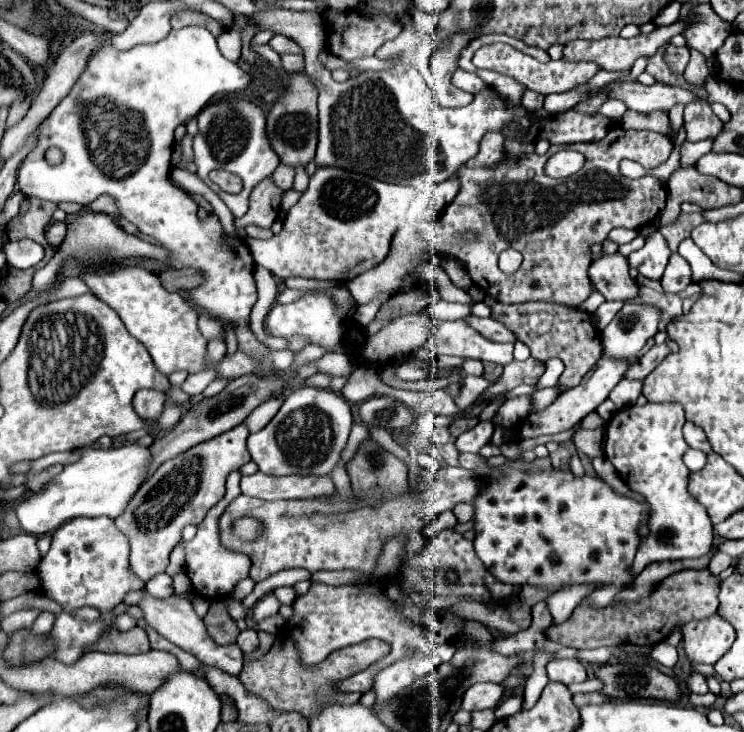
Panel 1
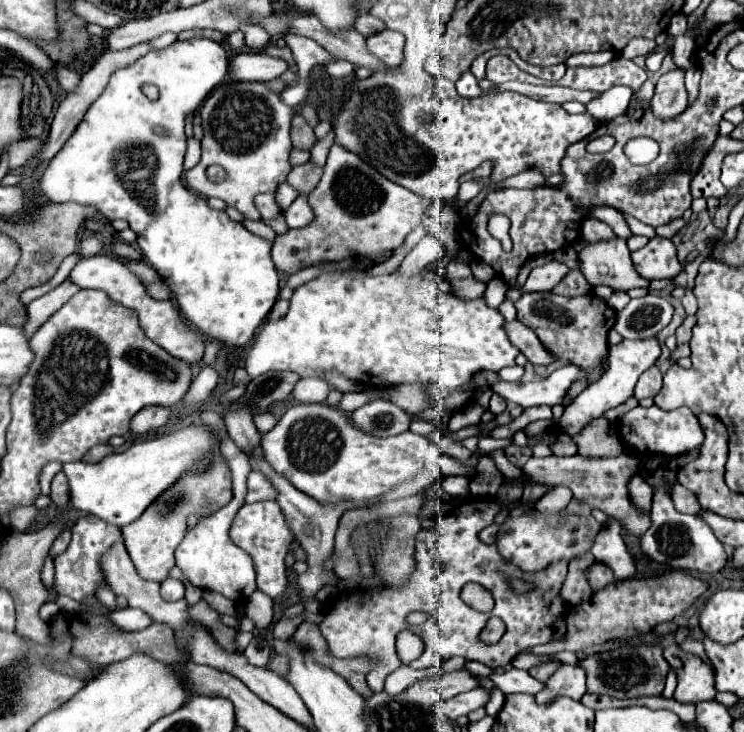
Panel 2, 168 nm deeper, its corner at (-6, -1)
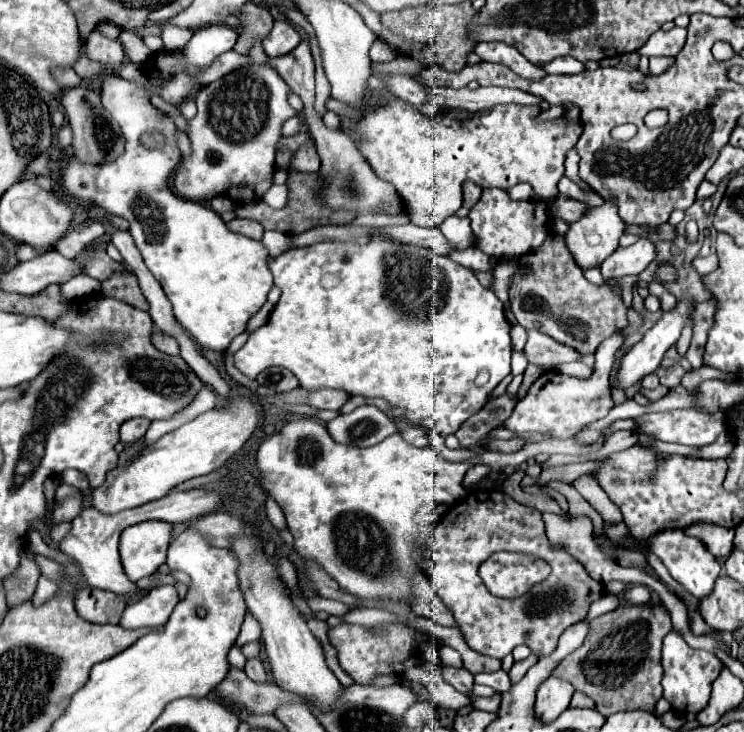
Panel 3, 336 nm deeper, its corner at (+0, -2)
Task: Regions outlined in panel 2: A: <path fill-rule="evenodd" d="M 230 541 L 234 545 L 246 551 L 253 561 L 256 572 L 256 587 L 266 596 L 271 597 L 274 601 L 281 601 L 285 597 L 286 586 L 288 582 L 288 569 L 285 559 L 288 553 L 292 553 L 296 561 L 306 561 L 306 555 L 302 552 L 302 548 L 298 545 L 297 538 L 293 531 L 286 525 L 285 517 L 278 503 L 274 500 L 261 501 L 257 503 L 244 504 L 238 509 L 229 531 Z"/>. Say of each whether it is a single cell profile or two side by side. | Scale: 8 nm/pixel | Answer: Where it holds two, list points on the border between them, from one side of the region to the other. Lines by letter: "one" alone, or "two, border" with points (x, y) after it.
A: one

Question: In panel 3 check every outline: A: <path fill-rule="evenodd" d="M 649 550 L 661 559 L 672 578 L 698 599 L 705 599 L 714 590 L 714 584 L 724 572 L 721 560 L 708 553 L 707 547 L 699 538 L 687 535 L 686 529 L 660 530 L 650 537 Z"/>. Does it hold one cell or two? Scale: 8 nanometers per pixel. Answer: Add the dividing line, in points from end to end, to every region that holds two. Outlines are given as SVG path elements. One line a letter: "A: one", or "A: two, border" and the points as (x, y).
A: one

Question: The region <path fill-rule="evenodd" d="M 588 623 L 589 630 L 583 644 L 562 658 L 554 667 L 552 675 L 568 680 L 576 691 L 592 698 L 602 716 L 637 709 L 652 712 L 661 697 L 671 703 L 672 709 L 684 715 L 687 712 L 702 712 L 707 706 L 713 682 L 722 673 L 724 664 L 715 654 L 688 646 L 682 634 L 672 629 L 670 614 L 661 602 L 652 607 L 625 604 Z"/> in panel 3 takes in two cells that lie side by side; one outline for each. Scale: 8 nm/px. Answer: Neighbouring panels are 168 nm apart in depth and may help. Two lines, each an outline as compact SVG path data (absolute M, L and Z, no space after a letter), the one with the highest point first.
M625 604L615 610L588 621L589 630L585 641L574 652L562 658L552 671L556 678L568 680L579 691L594 700L596 709L602 716L628 710L654 711L662 697L663 667L661 651L664 637L672 631L671 617L663 604L649 605Z
M669 631L664 637L661 651L663 667L662 697L671 703L672 709L685 715L687 712L699 713L709 703L713 682L722 673L723 663L715 654L707 650L696 650L688 646L679 631Z

